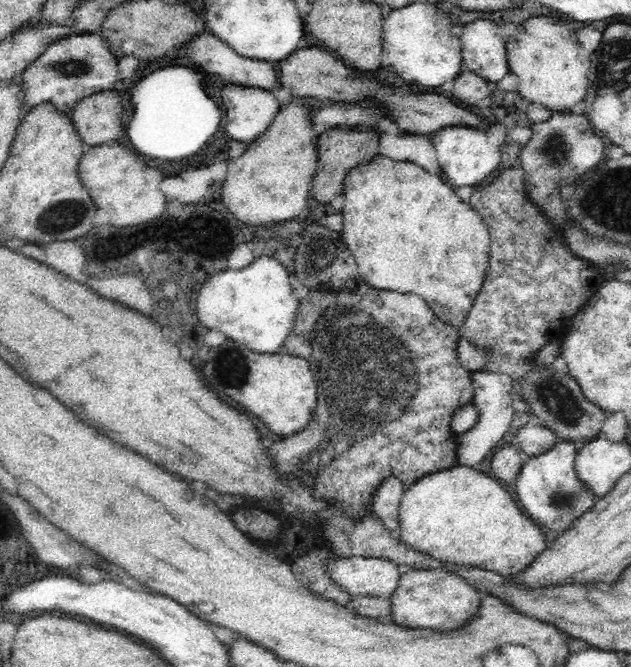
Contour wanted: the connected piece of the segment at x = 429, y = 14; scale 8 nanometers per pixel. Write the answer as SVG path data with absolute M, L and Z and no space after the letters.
M416 2L402 8L393 8L390 14L386 14L386 20L384 20L382 64L394 66L400 78L404 78L406 82L420 84L420 86L442 86L448 80L454 81L458 74L463 71L463 60L462 45L459 37L452 33L453 26L454 24L452 24L448 15L435 4Z

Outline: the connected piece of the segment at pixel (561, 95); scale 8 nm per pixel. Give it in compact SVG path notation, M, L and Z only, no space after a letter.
M536 16L519 24L506 41L506 57L510 73L515 76L518 92L524 100L542 104L553 112L562 112L582 102L588 92L590 54L576 40L576 30L570 22Z

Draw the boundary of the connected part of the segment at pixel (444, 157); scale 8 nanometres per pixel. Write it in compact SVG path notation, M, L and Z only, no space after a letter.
M497 123L488 130L466 127L442 127L431 137L443 176L455 186L473 186L486 180L500 162L500 149L504 143L507 130Z

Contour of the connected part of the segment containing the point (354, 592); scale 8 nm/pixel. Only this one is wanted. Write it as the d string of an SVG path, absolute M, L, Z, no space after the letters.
M328 557L325 561L331 582L352 596L378 596L390 599L404 570L381 557Z

